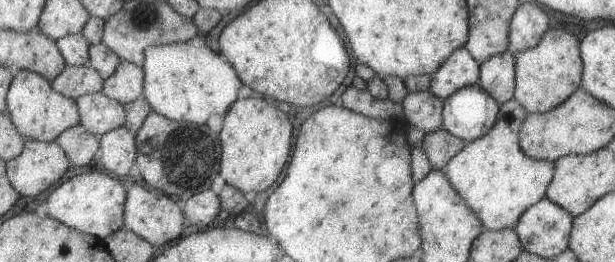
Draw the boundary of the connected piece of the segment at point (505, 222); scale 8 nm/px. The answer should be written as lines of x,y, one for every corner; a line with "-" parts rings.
516,99
505,102
496,126
486,136
467,143
443,168
450,182
479,214
486,230
513,229
524,210
546,196
547,186
555,174
554,162
529,157
519,145
519,130
527,114

